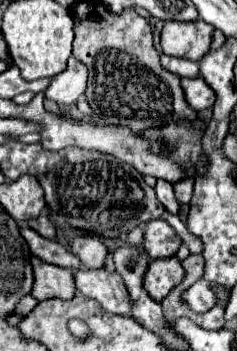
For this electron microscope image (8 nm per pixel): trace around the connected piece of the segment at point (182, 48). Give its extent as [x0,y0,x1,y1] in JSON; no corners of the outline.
[161,19,213,61]

